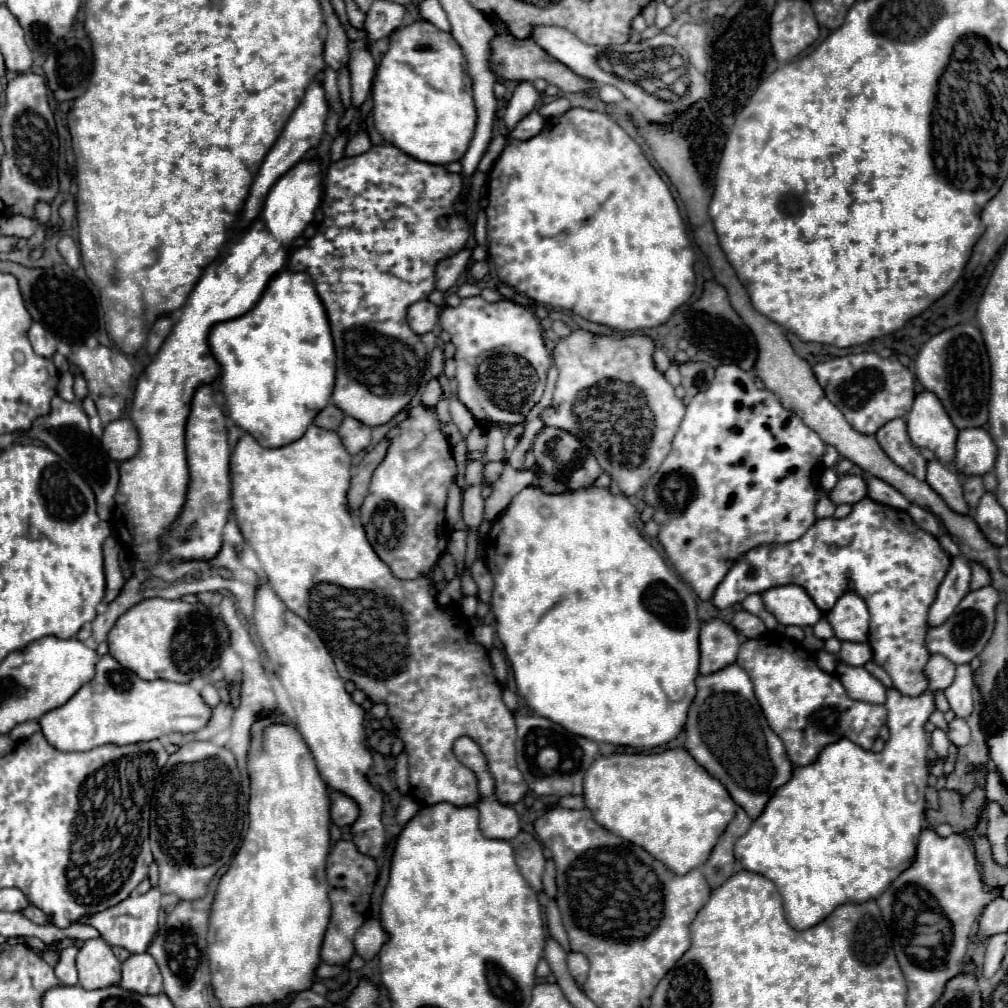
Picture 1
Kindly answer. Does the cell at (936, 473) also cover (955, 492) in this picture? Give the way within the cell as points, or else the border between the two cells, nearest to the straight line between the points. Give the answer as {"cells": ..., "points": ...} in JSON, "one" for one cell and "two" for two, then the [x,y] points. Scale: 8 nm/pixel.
{"cells":"one","points":[[954,484]]}

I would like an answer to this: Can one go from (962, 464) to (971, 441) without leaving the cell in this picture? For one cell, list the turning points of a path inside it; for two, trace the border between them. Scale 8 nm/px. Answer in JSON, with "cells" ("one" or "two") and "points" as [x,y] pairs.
{"cells":"one","points":[[965,453]]}

